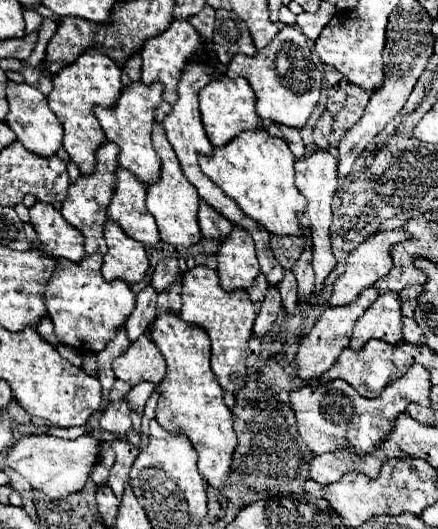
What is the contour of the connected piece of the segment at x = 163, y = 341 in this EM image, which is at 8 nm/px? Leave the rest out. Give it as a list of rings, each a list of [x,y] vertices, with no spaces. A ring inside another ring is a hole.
[[[170,313],[154,319],[152,325],[154,329],[148,329],[148,337],[152,337],[152,341],[158,345],[168,365],[166,377],[158,385],[162,393],[156,407],[156,421],[168,433],[180,433],[190,439],[198,453],[198,469],[202,479],[214,489],[220,489],[228,481],[232,455],[238,443],[232,427],[232,413],[224,405],[222,387],[210,369],[210,339],[202,329],[186,325],[186,321],[180,317],[170,317]]]

